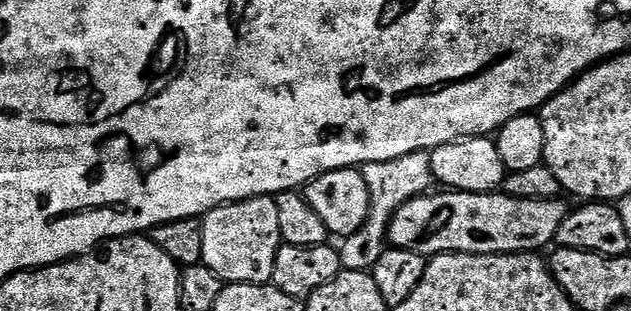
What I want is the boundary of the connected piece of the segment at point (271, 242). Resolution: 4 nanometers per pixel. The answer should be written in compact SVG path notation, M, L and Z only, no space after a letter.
M253 197L243 201L233 201L216 207L201 218L204 231L204 255L202 264L207 265L224 283L260 283L272 282L272 267L276 267L276 251L284 244L280 235L280 222L276 212L274 197Z

